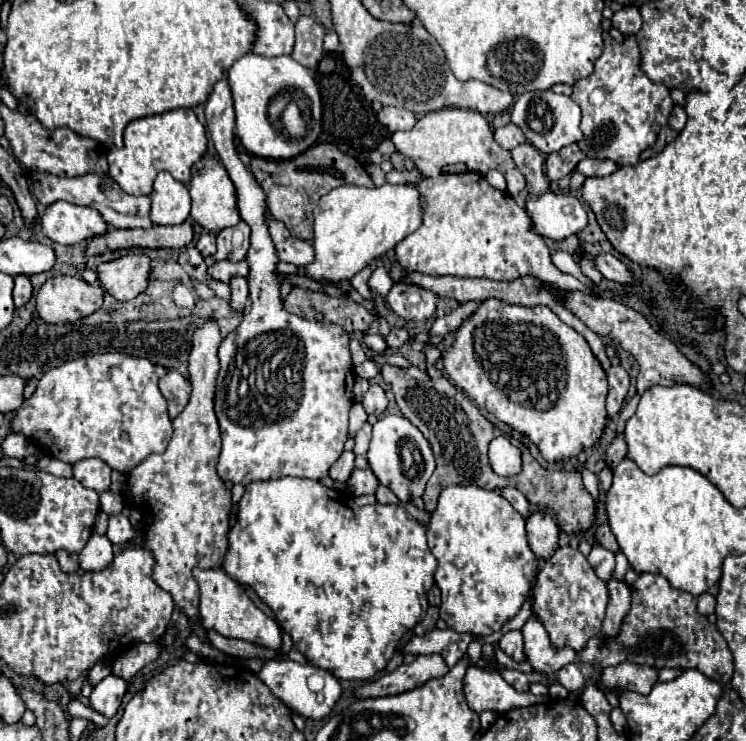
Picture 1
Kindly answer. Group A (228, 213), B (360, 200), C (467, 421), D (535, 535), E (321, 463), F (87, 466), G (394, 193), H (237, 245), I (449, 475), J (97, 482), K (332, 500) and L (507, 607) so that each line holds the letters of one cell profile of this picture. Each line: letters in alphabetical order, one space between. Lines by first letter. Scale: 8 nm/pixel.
A
B G
C I
D
E
F J
H
K
L

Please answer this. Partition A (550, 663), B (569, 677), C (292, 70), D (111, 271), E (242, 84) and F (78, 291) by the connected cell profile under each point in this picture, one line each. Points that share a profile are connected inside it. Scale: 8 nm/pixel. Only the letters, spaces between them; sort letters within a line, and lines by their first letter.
A
B
C E
D
F

